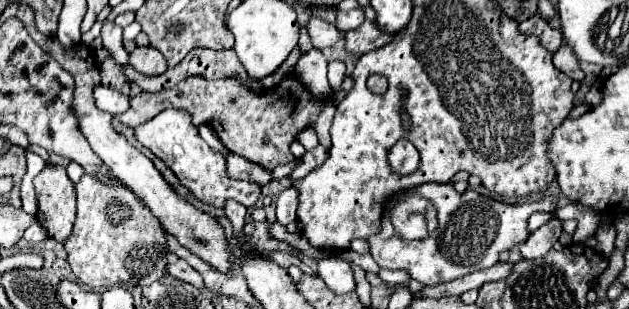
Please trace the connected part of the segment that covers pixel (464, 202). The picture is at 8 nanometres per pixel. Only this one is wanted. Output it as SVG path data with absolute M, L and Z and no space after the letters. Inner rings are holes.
M426 183L414 189L416 195L428 199L438 211L438 227L424 239L406 241L394 233L392 219L386 215L386 225L382 231L368 239L370 251L374 261L382 269L406 269L412 279L420 281L422 285L438 285L468 273L492 267L498 263L498 255L508 251L512 245L524 241L528 237L528 219L534 211L554 213L556 199L542 197L522 205L506 205L498 203L490 197L484 197L472 189L466 189L462 195L454 191L450 183Z

